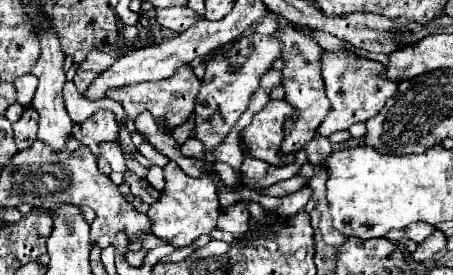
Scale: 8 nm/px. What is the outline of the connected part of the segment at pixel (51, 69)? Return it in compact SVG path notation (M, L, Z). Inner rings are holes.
M42 22L42 30L36 30L36 36L40 40L40 58L32 70L32 74L38 76L38 90L36 96L32 100L32 106L38 110L40 114L40 130L38 130L38 138L48 144L52 150L62 152L66 148L68 138L72 136L72 126L74 122L70 120L66 106L64 106L64 98L62 98L62 86L66 82L64 70L62 70L62 62L64 62L64 54L60 54L60 42L56 38L56 34L52 34L52 30L48 28L48 22Z

